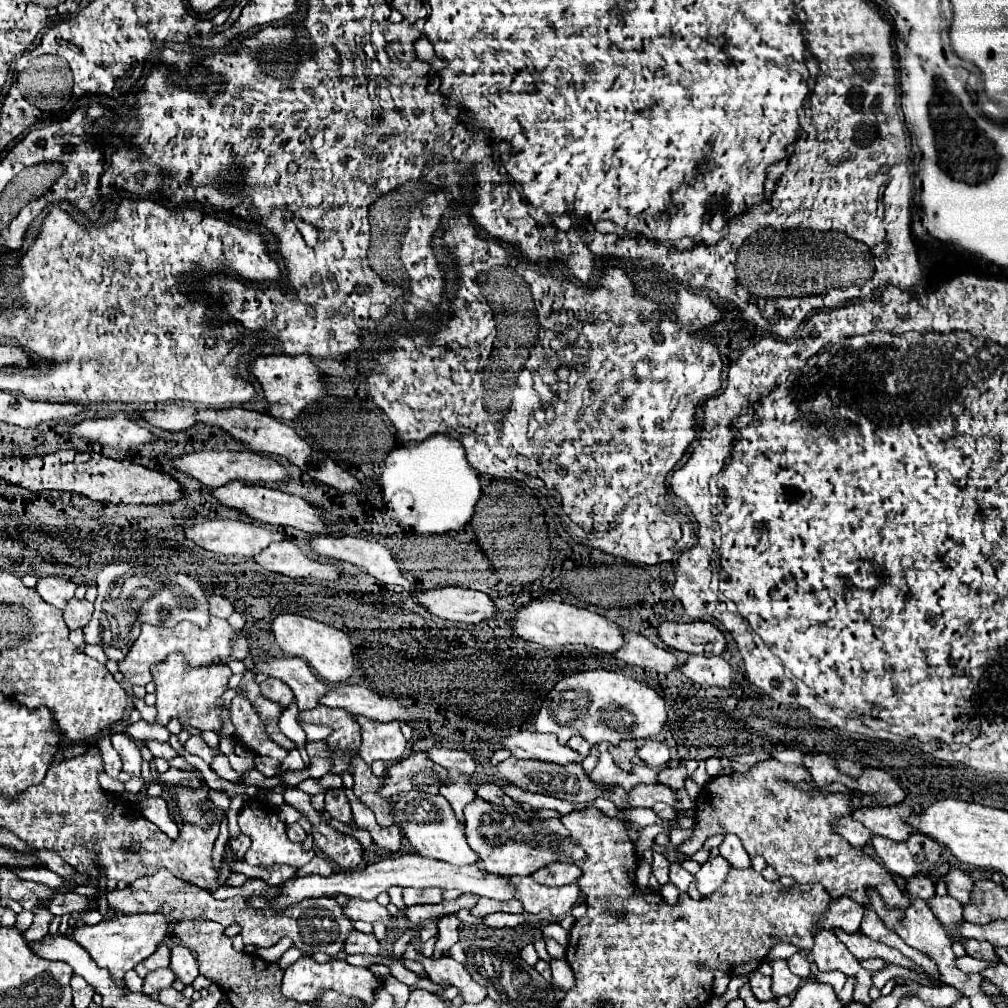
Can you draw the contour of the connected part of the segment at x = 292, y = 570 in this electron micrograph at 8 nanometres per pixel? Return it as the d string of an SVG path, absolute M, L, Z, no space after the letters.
M285 539L281 543L269 545L261 555L255 557L257 563L265 571L281 573L289 577L317 577L317 579L339 579L343 571L339 569L339 563L331 561L313 561L291 541Z

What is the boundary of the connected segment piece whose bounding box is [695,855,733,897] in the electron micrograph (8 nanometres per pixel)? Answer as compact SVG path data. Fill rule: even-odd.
M715 857L715 859L709 859L701 865L701 871L695 875L697 879L697 889L699 893L705 897L705 895L711 895L713 891L721 889L725 885L725 879L729 875L733 867L729 865L729 861L725 857Z

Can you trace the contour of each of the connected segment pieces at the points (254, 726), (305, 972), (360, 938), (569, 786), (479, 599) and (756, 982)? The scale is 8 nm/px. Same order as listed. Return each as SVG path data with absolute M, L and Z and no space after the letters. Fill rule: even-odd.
M235 695L231 709L233 709L233 725L235 725L233 739L235 741L241 741L255 755L273 757L279 761L283 761L289 755L285 747L269 739L265 731L265 723L261 721L257 709L249 703L245 695Z
M301 957L291 967L285 969L281 991L285 997L295 999L295 1001L313 1001L321 993L321 989L335 989L339 993L355 995L361 1001L365 1001L367 1005L371 1005L375 999L375 991L381 983L383 981L379 977L375 977L367 967L355 967L355 965L349 965L347 961L341 961L341 959L329 961L329 963L317 963L311 957Z
M355 931L353 935L349 935L349 939L345 941L345 951L347 953L365 953L365 955L379 955L381 945L375 939L375 935L365 935Z
M509 757L509 759L501 761L497 765L497 769L509 783L515 783L517 787L533 791L533 793L545 793L545 795L559 797L565 801L591 801L595 797L605 797L605 791L599 791L599 787L593 787L593 783L589 781L589 775L577 763L569 763L569 765L555 763L553 765L553 763L533 761L533 759L523 761L517 757Z
M439 587L429 591L415 591L413 597L433 615L451 621L481 623L497 613L497 607L489 595L465 587Z
M755 971L755 973L749 975L749 977L751 977L751 981L749 981L751 991L753 991L753 995L755 995L757 999L761 999L761 1001L769 1001L769 999L775 997L773 991L771 991L771 977L761 975L759 971Z

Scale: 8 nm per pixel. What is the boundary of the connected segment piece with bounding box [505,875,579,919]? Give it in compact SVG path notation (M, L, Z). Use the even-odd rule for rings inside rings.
M505 877L515 887L515 899L519 899L527 913L537 915L541 909L549 909L557 919L571 913L579 899L577 885L545 887L535 883L531 877Z

